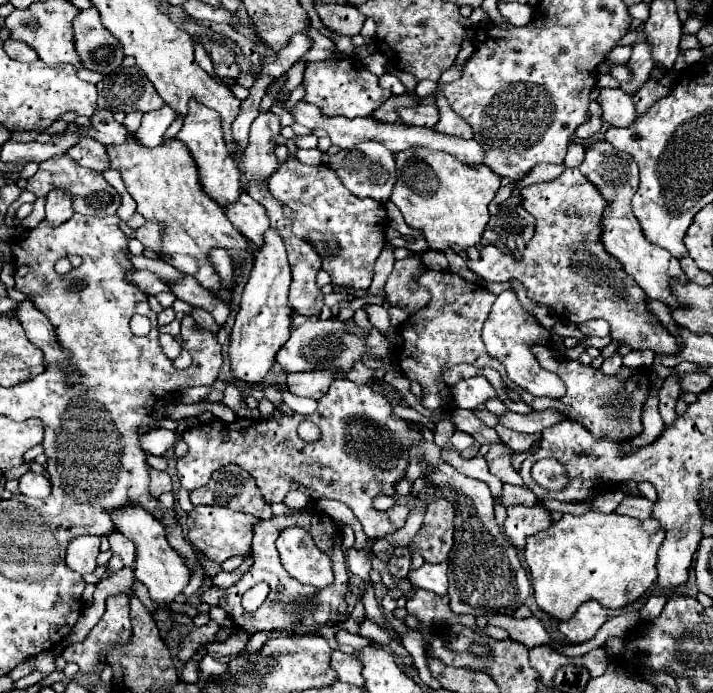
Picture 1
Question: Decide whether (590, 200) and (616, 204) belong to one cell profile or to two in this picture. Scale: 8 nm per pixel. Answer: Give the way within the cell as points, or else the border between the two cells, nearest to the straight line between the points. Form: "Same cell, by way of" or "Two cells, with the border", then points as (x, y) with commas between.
Two cells, with the border (578, 168), (581, 174), (595, 186), (599, 194), (607, 201), (606, 208), (599, 222), (600, 242)

